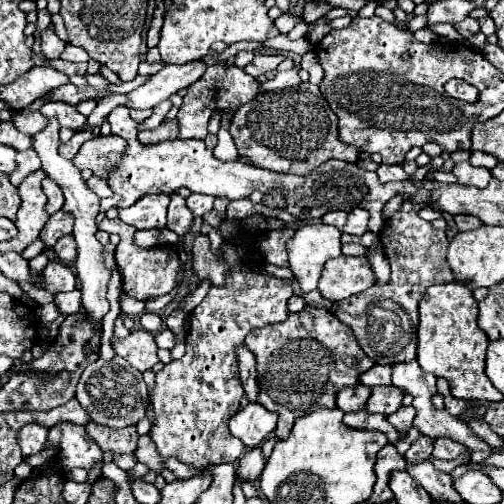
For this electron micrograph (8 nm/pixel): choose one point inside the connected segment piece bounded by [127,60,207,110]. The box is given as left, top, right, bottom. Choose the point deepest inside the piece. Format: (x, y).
(169, 79)

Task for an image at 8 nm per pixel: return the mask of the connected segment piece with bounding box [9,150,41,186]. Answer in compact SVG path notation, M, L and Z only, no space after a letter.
M35 150L19 152L16 158L17 168L9 175L14 186L18 186L31 172L41 168L41 160Z

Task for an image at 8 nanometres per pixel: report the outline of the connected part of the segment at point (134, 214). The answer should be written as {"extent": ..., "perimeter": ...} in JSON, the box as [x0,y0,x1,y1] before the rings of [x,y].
{"extent":[119,194,171,230],"perimeter":[[[145,194],[145,198],[139,198],[133,206],[119,208],[119,218],[137,230],[163,228],[169,198],[171,194]]]}

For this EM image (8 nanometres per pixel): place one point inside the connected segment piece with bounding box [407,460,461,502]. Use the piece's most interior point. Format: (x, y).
(438, 484)

